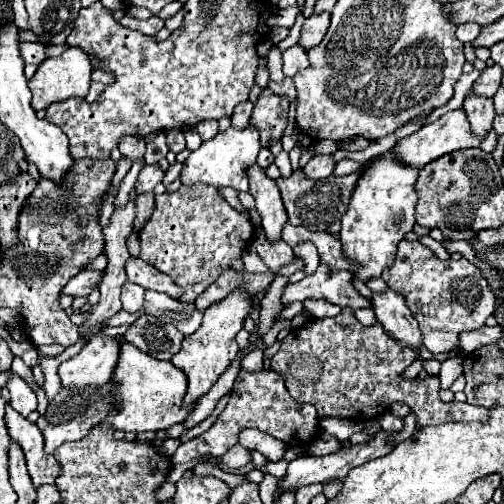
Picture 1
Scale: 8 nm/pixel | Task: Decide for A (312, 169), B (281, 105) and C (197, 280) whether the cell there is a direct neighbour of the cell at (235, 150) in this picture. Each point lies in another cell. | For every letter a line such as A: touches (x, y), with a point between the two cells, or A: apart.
A: apart
B: touches (258, 134)
C: touches (200, 184)

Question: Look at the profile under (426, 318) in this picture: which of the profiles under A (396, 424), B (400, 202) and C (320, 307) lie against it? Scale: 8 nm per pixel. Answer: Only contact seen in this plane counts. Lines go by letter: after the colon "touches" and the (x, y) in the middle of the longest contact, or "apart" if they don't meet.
A: apart
B: touches (394, 258)
C: apart

